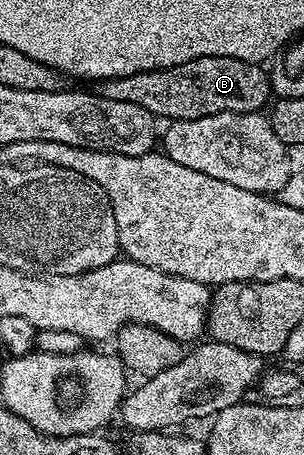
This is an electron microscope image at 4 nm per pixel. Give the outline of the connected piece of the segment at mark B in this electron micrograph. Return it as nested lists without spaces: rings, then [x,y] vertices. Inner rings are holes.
[[[199,57],[183,61],[183,65],[164,67],[162,71],[102,79],[95,91],[111,101],[139,105],[165,121],[209,117],[224,111],[235,114],[260,112],[264,103],[270,102],[269,75],[265,69],[260,63],[239,61],[235,57]]]

